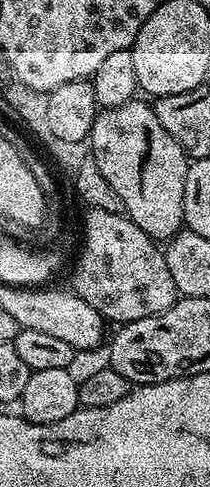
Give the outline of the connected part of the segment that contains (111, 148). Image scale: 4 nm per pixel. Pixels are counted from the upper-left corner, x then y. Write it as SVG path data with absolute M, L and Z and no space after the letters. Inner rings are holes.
M136 98L125 102L116 108L104 108L93 122L93 130L89 137L91 144L90 159L97 162L103 177L113 186L117 198L121 198L123 212L149 238L156 242L167 242L172 236L177 235L184 227L183 215L185 214L185 174L189 157L183 153L181 146L173 142L165 126L157 119L154 107L146 99Z

